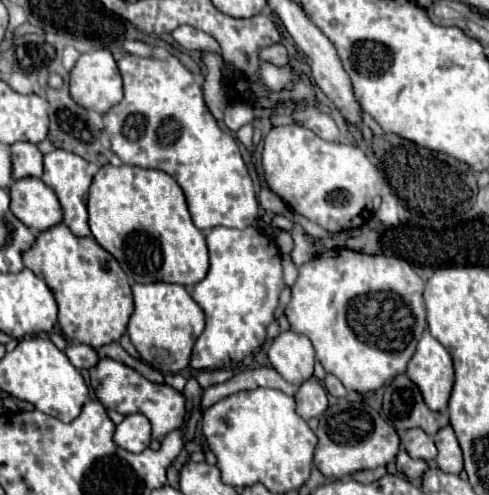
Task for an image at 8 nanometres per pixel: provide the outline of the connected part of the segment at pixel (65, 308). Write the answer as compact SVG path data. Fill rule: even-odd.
M57 223L41 231L35 243L23 251L23 265L51 289L59 305L59 325L67 339L95 349L121 339L133 313L131 285L117 259L93 237L77 237L65 223Z

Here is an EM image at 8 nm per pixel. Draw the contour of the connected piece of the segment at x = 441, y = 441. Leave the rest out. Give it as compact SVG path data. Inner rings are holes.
M447 425L443 429L439 429L435 435L435 445L437 445L437 465L441 471L445 473L461 473L463 471L463 457L461 457L461 447L455 439L453 427Z

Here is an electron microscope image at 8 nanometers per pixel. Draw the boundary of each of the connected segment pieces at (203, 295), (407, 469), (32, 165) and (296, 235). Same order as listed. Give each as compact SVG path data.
M213 227L207 233L207 247L209 247L209 273L203 281L199 281L191 297L203 309L207 325L205 331L197 337L193 353L191 353L191 367L205 371L205 369L233 369L237 367L247 355L253 355L257 347L261 347L267 339L267 325L273 321L273 313L279 305L279 293L285 287L283 283L283 269L281 269L281 253L275 241L261 235L255 227L247 229L231 229L231 227Z
M401 449L397 453L397 471L407 475L409 479L417 479L417 477L421 477L427 471L427 463L423 463L421 459L411 459L407 455L407 451Z
M13 143L11 145L13 159L13 179L21 177L41 177L43 173L43 155L35 143Z
M295 227L295 229L291 231L291 235L293 235L293 241L295 241L295 247L293 247L293 251L291 251L291 259L293 259L293 263L295 263L297 267L301 267L301 265L307 263L315 253L313 253L313 249L311 249L311 243L305 239L305 233L303 233L301 227Z

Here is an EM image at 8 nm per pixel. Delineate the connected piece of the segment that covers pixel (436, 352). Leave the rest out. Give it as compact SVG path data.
M425 329L405 375L417 383L427 407L445 411L453 389L453 361L447 349Z

